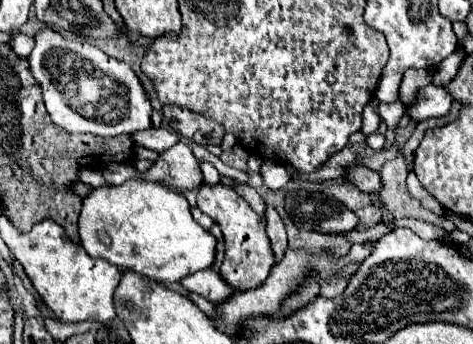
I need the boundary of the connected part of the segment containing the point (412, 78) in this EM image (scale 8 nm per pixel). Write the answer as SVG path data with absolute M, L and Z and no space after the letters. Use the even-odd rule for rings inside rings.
M411 69L407 71L407 75L403 75L403 83L401 83L401 93L399 93L399 99L409 105L413 103L413 99L417 97L417 91L425 85L431 83L431 75L429 71L417 71L417 69Z

